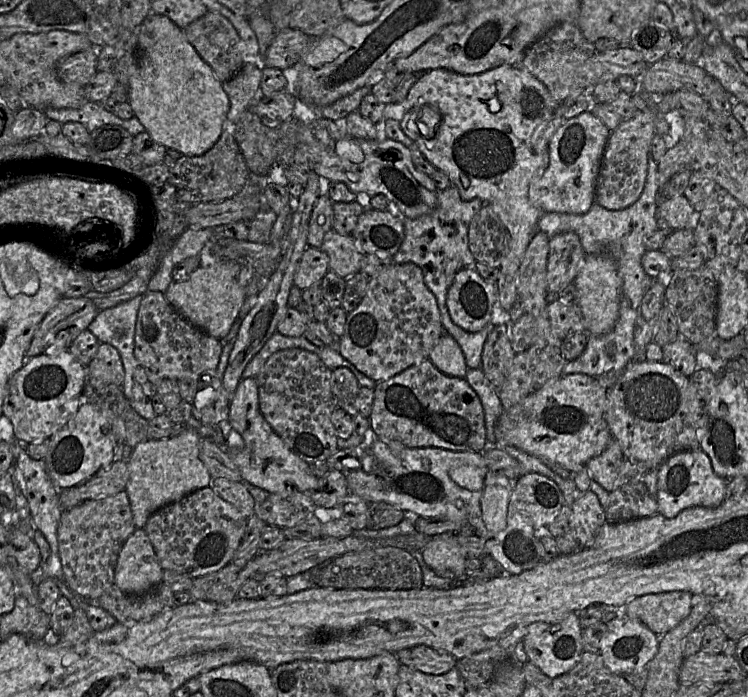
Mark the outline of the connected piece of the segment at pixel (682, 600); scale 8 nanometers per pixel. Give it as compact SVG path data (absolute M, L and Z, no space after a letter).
M687 591L646 594L630 600L625 614L662 636L689 616L692 596Z

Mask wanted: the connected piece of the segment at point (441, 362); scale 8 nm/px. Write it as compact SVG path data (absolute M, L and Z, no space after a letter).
M444 333L431 350L429 359L435 367L450 377L465 378L468 367L458 342Z

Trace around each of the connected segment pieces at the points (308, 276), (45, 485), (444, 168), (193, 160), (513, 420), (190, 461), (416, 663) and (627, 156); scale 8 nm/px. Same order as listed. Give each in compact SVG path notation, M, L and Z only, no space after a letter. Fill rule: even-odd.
M307 247L295 272L294 283L300 290L320 283L329 268L329 257L321 249Z
M26 448L22 449L15 461L23 473L26 490L25 497L30 509L30 515L34 527L45 537L50 547L50 556L46 563L46 578L64 579L62 564L58 553L58 525L62 513L59 504L59 489L51 481L44 460L35 460L29 456Z
M501 65L483 73L462 75L446 69L433 69L418 74L418 79L403 101L404 117L400 127L424 157L439 171L444 172L464 201L481 199L492 206L507 229L506 256L499 268L497 298L508 312L518 298L517 278L525 251L538 230L538 221L544 214L529 199L533 178L540 178L549 164L549 142L562 125L562 103L555 100L547 87L521 65ZM423 105L435 107L441 114L441 123L433 139L419 134L416 118Z
M226 117L217 143L201 156L181 156L170 169L167 182L177 191L177 198L183 204L218 202L240 193L245 187L250 171L235 140L235 124Z
M575 373L562 374L550 380L520 404L503 412L496 426L496 444L515 446L545 462L557 464L575 474L590 459L599 456L613 438L606 419L607 391L608 389L602 387L596 377Z
M188 427L180 434L159 440L146 439L134 446L128 462L128 480L125 491L127 492L133 522L136 528L144 528L150 515L168 503L175 502L196 490L210 487L212 476L204 463L200 460L200 434Z
M415 645L395 653L400 664L426 674L441 675L456 668L457 659L449 652L427 645Z
M658 110L640 111L631 119L611 131L601 159L596 179L595 201L607 210L623 210L641 196L647 177L648 153L656 134L655 122Z

